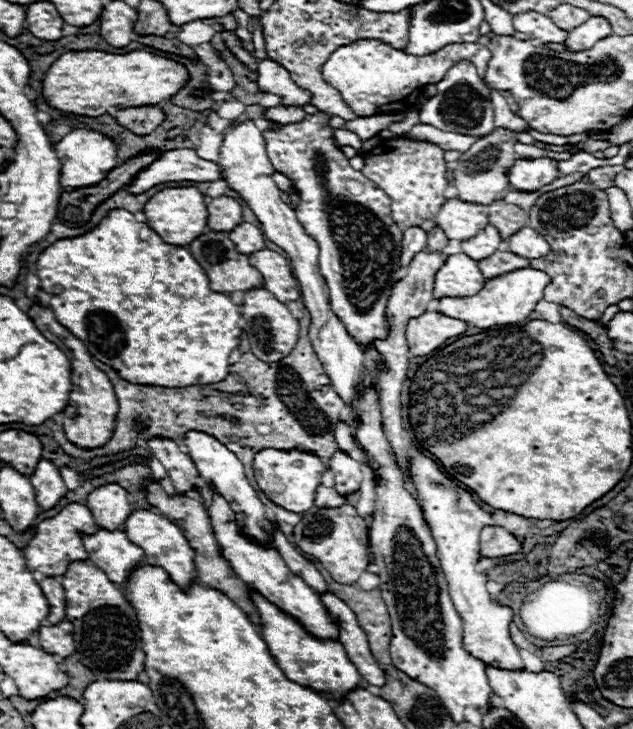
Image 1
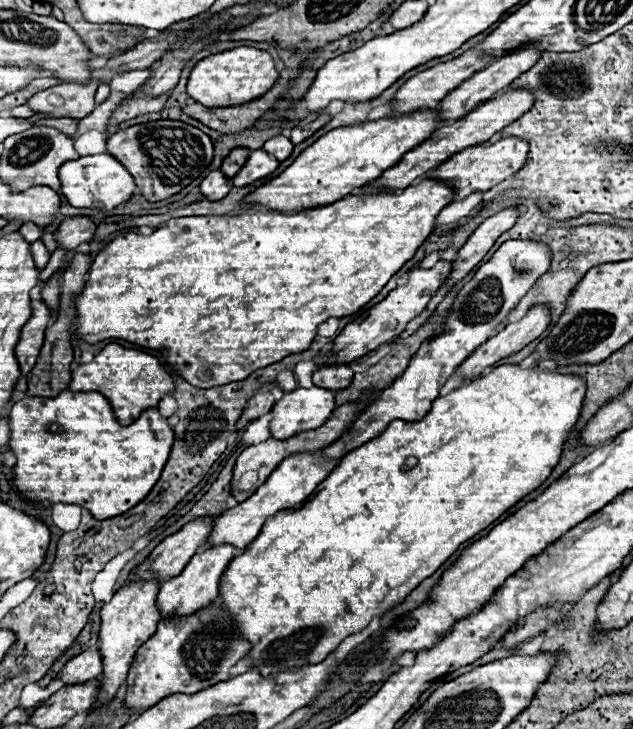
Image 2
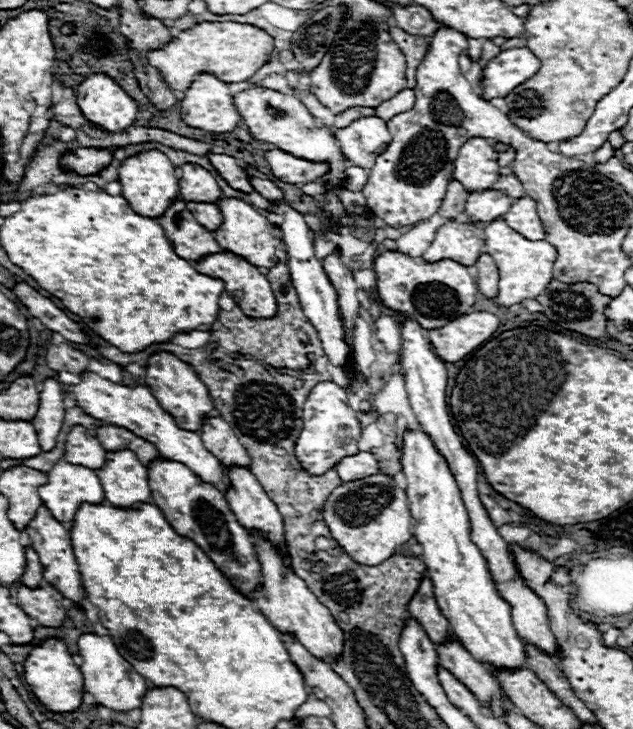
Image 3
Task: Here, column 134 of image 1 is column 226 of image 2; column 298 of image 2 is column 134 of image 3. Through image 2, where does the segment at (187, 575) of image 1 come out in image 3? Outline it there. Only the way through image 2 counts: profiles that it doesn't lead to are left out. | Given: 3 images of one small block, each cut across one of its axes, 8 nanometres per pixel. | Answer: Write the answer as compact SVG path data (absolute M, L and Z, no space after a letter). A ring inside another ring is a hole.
M106 452L106 462L98 470L104 496L112 506L126 508L138 500L152 500L146 466L134 452Z

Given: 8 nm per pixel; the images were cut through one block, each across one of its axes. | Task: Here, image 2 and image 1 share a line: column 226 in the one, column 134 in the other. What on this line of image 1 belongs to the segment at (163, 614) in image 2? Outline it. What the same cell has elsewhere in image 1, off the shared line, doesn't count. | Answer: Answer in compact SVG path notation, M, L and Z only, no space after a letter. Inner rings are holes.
M98 528L94 534L80 534L88 558L114 580L114 584L124 584L130 570L144 562L144 552L132 544L122 530Z

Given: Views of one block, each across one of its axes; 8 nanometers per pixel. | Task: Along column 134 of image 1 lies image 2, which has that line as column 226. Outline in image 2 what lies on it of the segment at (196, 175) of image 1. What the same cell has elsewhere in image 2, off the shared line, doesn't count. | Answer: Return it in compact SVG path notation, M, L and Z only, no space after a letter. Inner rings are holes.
M212 170L200 184L200 192L208 200L222 200L230 192L230 178L224 176L222 170Z

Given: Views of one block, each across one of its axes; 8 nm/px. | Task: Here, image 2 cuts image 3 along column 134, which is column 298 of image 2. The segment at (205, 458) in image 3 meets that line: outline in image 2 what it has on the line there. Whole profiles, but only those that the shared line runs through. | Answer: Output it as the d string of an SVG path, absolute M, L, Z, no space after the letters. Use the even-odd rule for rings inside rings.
M318 386L296 388L274 404L270 434L276 440L288 440L300 432L320 428L320 424L332 416L334 408L336 404L332 392Z

